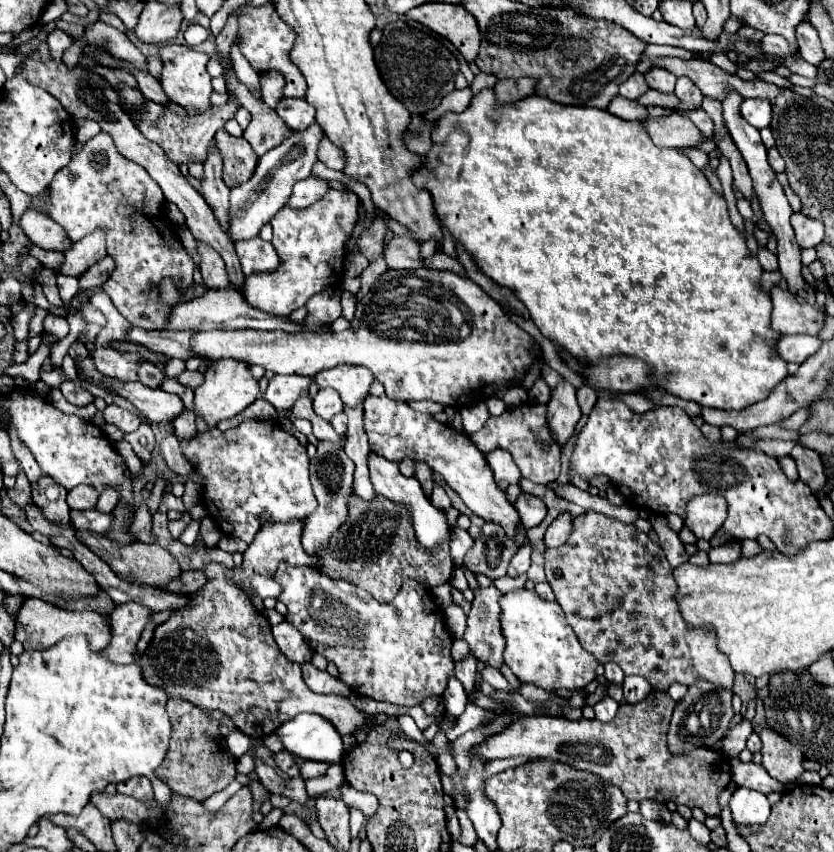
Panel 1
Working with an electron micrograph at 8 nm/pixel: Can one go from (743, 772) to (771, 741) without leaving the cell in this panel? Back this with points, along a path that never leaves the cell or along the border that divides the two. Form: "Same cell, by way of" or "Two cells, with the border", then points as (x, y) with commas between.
Two cells, with the border (762, 764), (764, 766), (764, 769), (766, 769), (766, 771), (768, 771), (768, 773), (774, 779), (776, 779), (776, 781), (782, 782), (785, 786)

